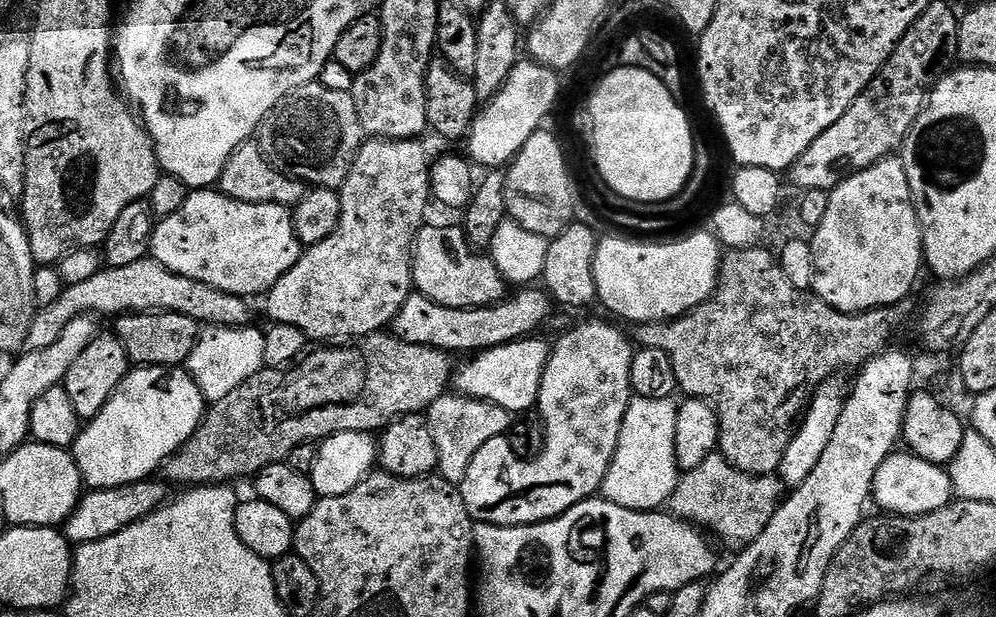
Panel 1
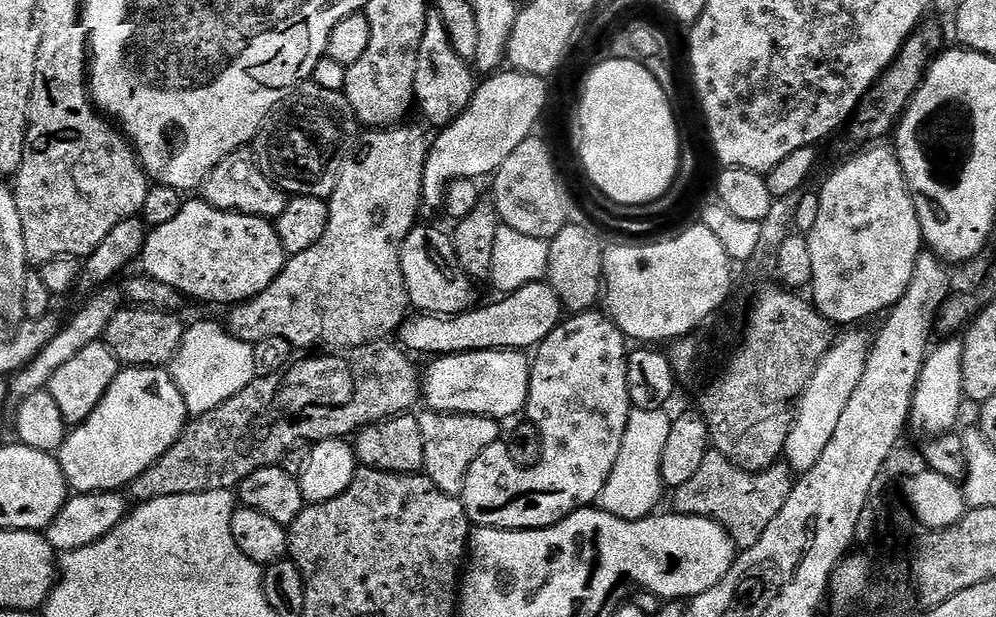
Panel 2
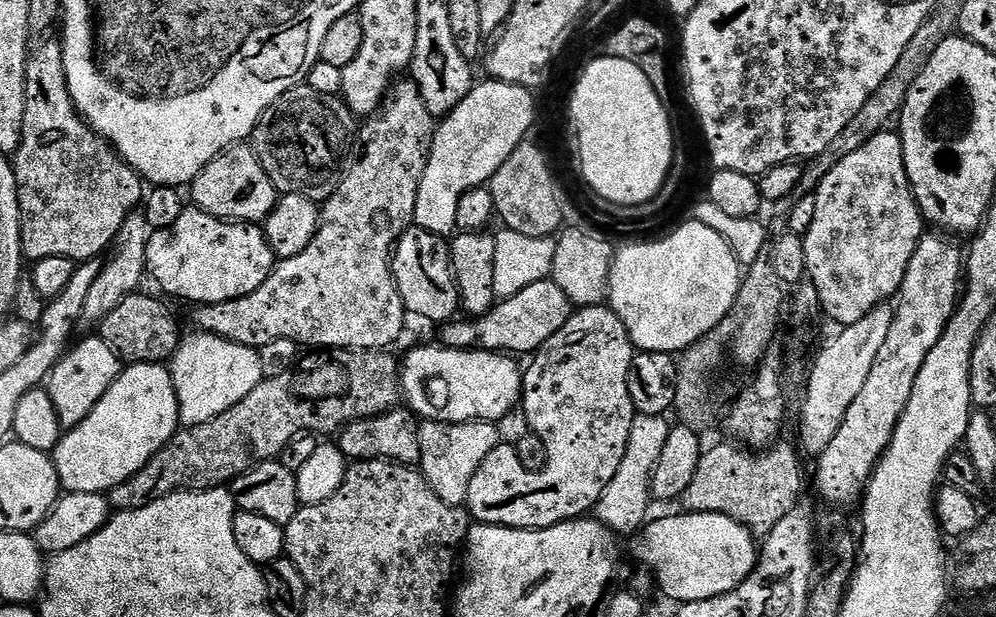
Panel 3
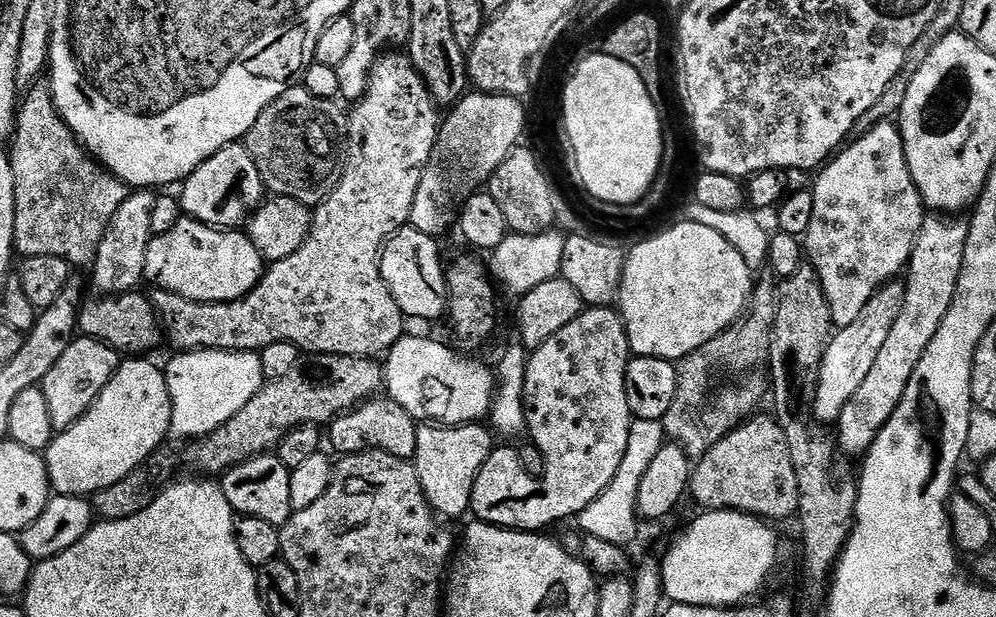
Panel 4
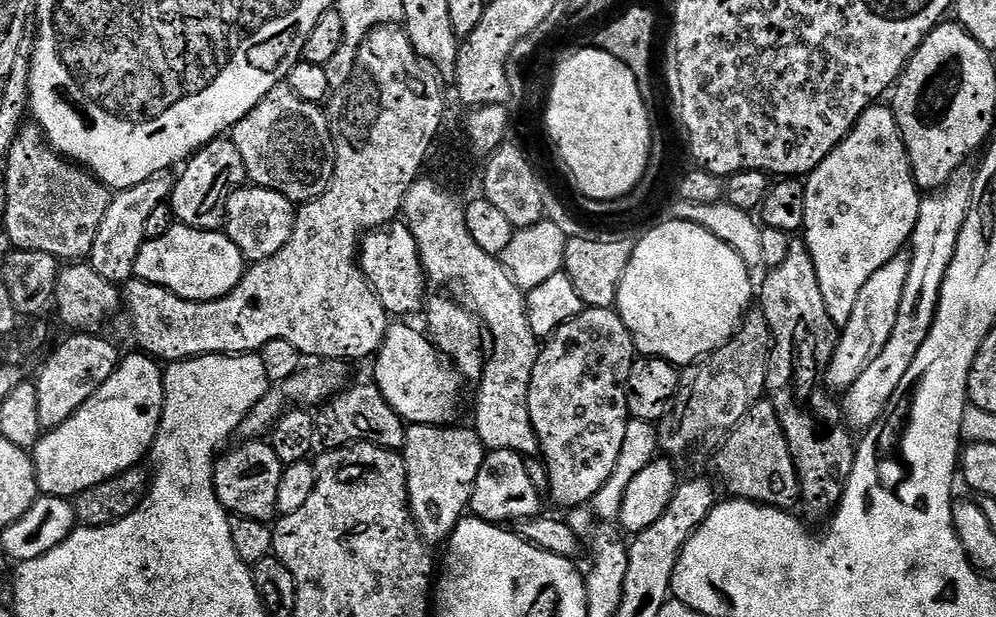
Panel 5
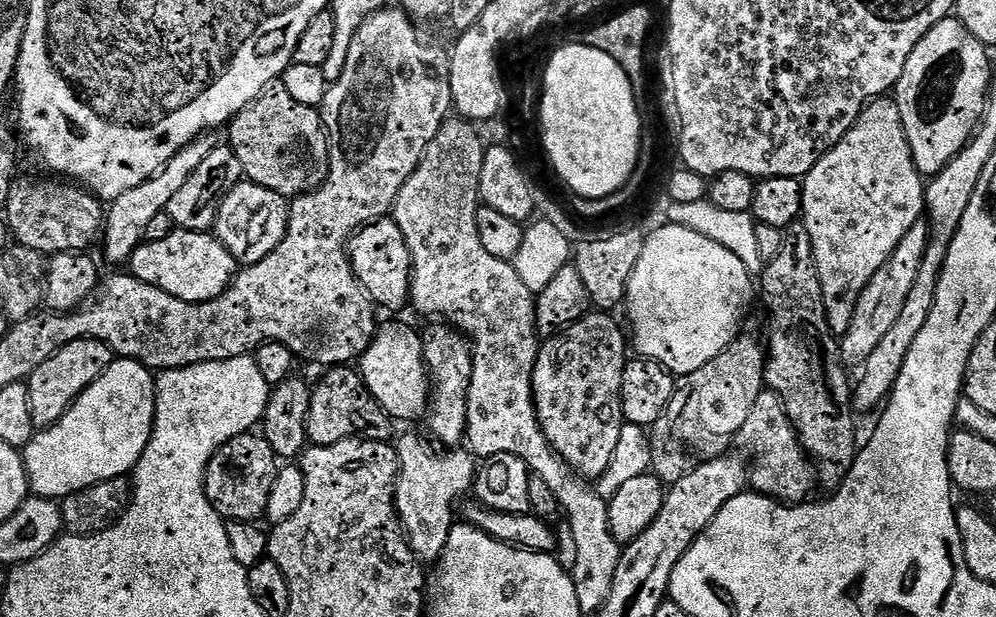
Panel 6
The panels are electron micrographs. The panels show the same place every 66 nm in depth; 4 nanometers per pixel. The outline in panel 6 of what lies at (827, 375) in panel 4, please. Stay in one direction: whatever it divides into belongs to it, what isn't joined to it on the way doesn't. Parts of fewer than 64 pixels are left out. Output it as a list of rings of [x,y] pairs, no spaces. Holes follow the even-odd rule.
[[[921,222],[906,230],[906,238],[898,242],[894,254],[870,278],[866,290],[858,298],[858,306],[854,310],[854,318],[848,331],[842,336],[842,352],[845,357],[853,356],[857,362],[867,360],[886,334],[890,334],[890,326],[898,322],[898,314],[902,314],[902,306],[906,306],[906,298],[910,298],[910,290],[914,287],[914,278],[918,278],[918,270],[922,270],[922,260],[928,249],[930,229],[927,223]]]

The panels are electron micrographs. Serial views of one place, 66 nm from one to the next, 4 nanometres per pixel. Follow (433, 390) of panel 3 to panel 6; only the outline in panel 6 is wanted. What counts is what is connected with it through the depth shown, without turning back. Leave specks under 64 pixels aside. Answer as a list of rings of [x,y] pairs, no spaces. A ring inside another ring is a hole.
[[[398,320],[383,321],[377,327],[369,348],[361,356],[358,368],[367,389],[393,421],[412,422],[427,415],[431,401],[431,377],[424,361],[423,337],[410,325]]]

